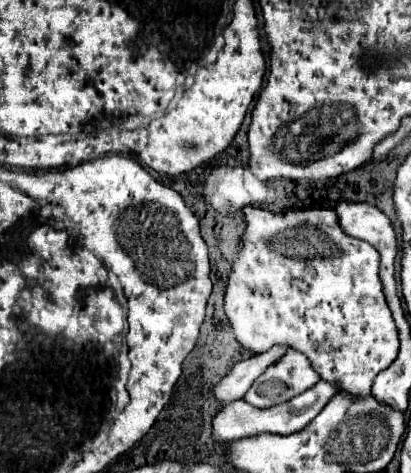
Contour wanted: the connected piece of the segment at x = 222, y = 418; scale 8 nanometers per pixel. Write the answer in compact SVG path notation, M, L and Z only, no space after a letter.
M320 380L318 384L314 384L312 388L304 390L302 394L294 396L292 400L284 402L284 404L278 404L278 406L272 406L272 408L256 408L256 406L250 406L248 402L244 400L236 400L236 402L230 402L228 406L224 406L212 420L212 440L216 444L226 444L226 442L232 442L232 440L238 440L238 438L246 438L246 436L256 436L260 432L272 432L272 434L292 434L292 432L298 432L302 428L306 428L320 412L322 408L330 402L330 398L338 392L338 388L330 382L324 382Z

